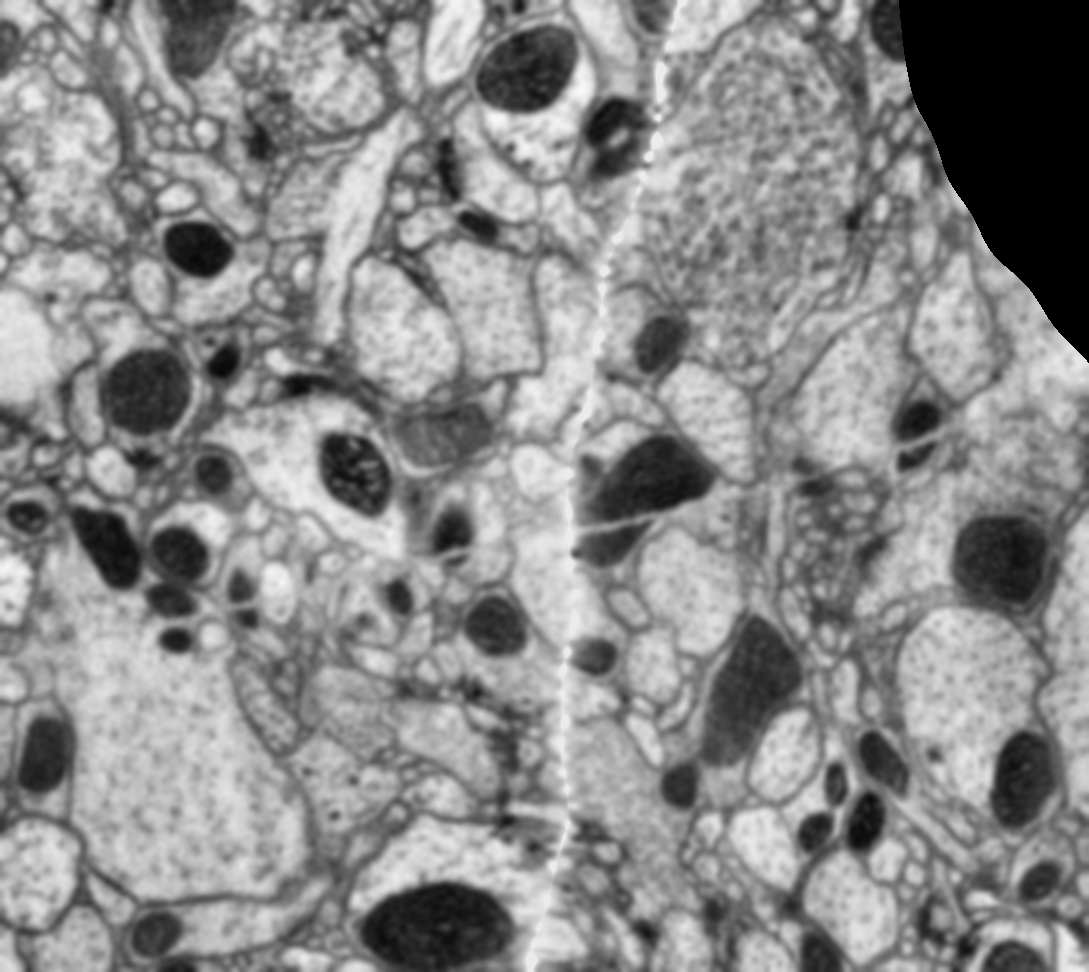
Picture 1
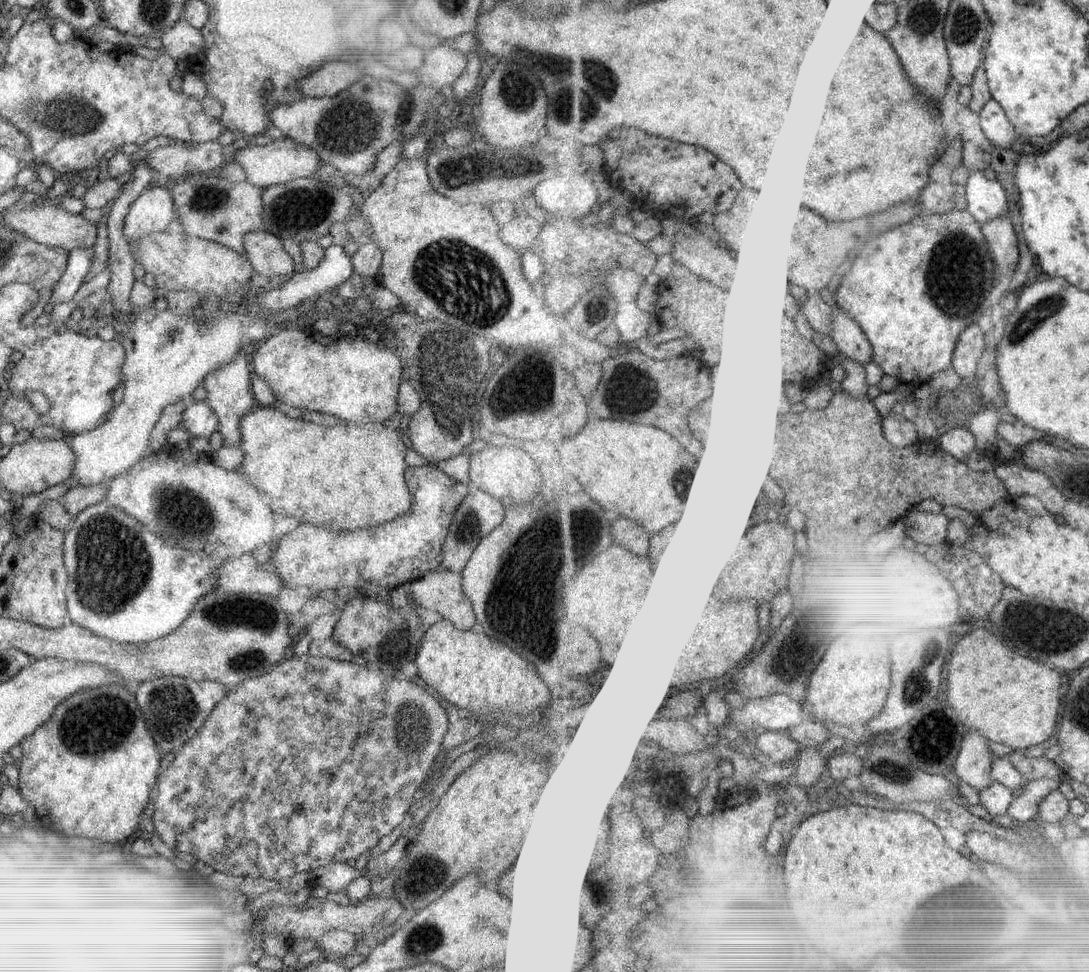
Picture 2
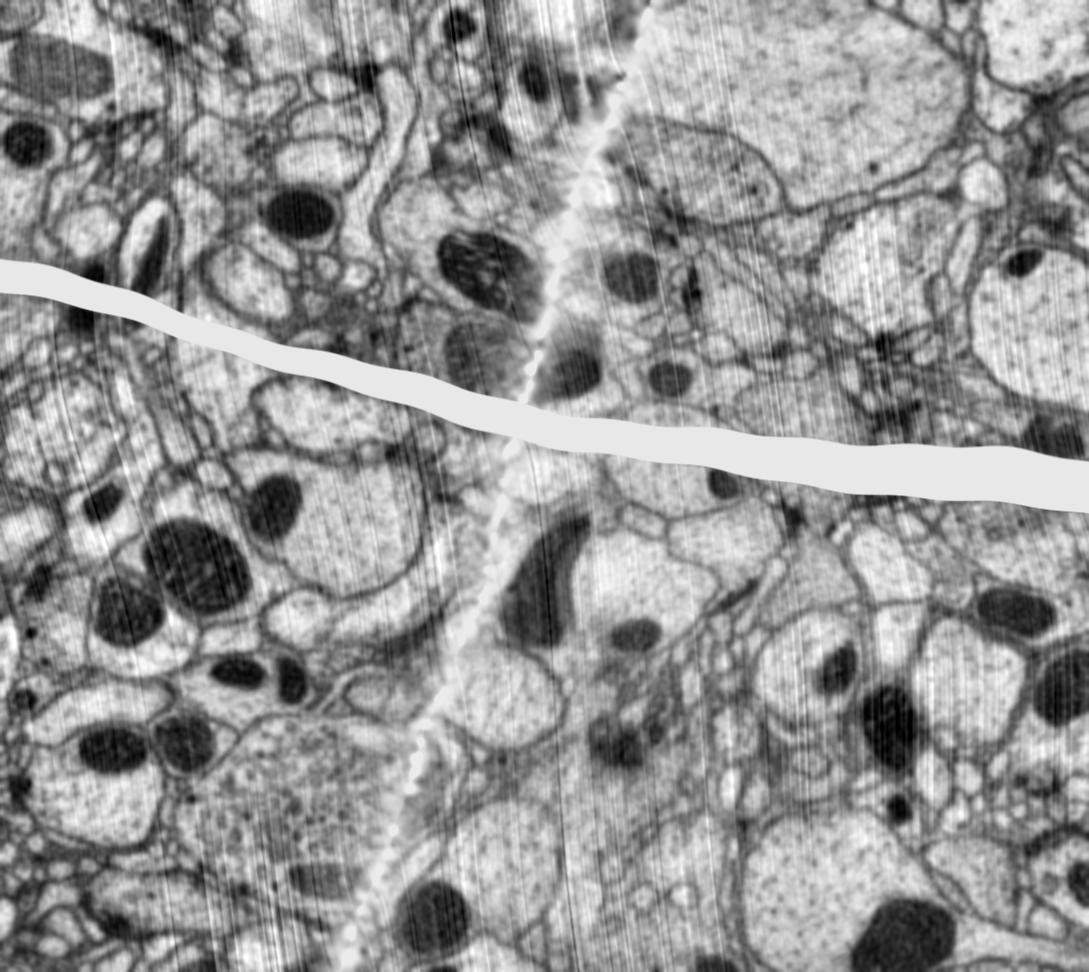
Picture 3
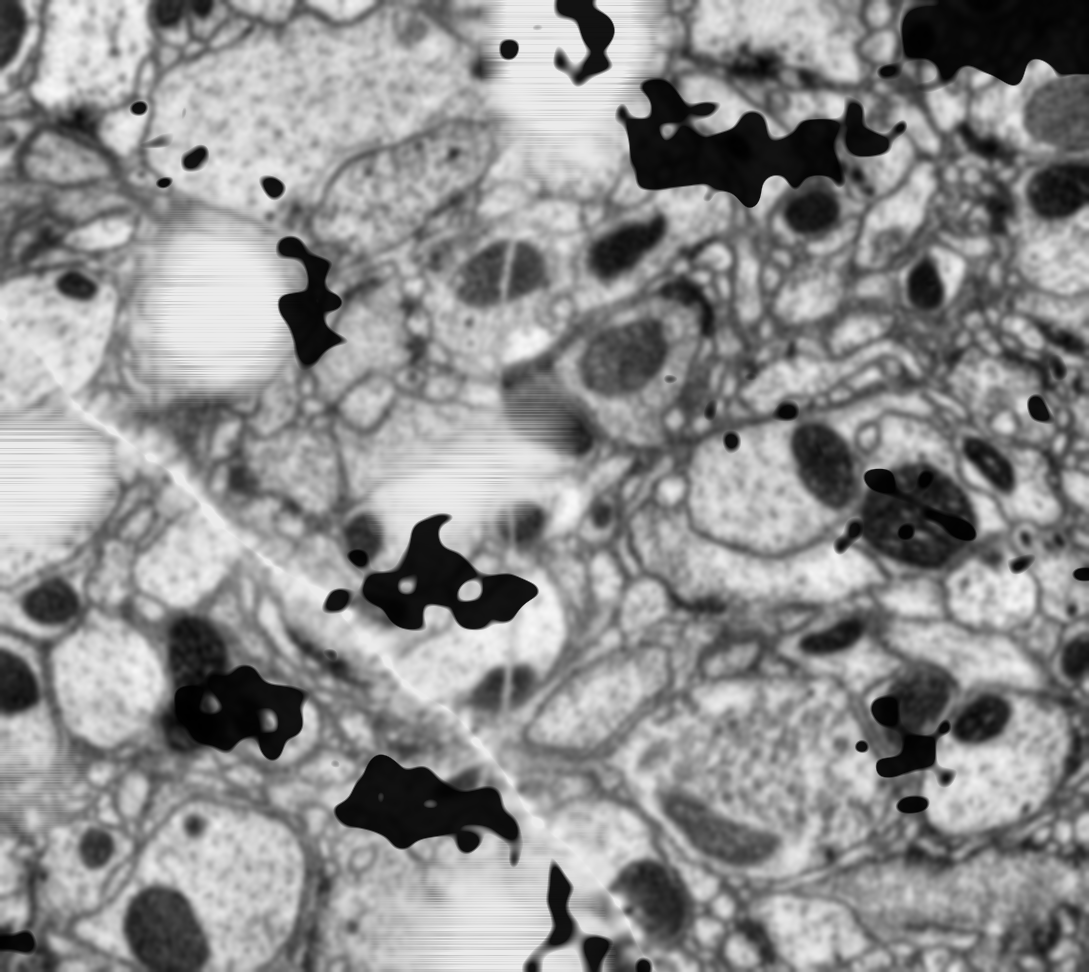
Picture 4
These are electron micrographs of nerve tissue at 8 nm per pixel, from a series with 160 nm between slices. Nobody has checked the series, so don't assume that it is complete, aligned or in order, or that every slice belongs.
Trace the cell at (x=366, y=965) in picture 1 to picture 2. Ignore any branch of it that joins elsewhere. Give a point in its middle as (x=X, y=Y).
(x=1000, y=233)

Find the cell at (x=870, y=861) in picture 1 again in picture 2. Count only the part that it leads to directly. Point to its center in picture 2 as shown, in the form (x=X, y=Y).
(x=974, y=766)

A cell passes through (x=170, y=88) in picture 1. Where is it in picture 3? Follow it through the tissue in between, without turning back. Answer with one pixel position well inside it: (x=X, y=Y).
(x=90, y=231)

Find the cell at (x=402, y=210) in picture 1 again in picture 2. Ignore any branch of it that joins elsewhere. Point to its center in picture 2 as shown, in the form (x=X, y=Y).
(x=199, y=420)

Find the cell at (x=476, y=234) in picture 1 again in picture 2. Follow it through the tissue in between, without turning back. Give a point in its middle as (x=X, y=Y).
(x=227, y=389)

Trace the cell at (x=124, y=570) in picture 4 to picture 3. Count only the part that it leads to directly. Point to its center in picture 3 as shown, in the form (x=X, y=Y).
(x=956, y=587)

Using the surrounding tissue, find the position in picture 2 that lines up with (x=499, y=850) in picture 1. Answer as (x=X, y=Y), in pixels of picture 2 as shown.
(x=896, y=342)

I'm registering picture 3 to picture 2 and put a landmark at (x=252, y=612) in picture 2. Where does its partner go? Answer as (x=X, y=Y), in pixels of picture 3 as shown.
(x=270, y=659)

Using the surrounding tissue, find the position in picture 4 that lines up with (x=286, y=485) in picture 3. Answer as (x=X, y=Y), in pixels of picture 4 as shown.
(x=804, y=438)

